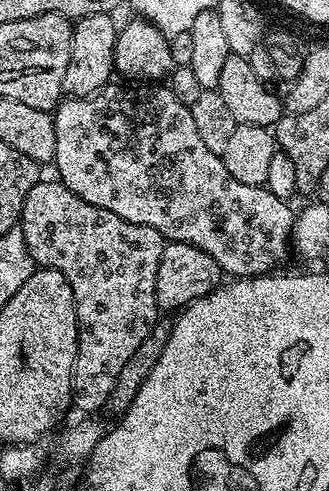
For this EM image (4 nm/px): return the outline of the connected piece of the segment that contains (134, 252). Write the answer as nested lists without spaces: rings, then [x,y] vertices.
[[[42,180],[30,188],[26,204],[22,204],[19,227],[26,240],[33,263],[46,270],[57,270],[70,280],[70,288],[76,301],[78,320],[78,352],[72,373],[72,406],[80,409],[84,416],[92,416],[103,411],[108,404],[114,384],[118,384],[118,372],[122,372],[126,360],[134,356],[138,344],[150,336],[162,311],[156,302],[156,277],[158,260],[166,245],[163,234],[144,222],[122,220],[106,208],[98,208],[82,196],[70,192],[59,180]]]

